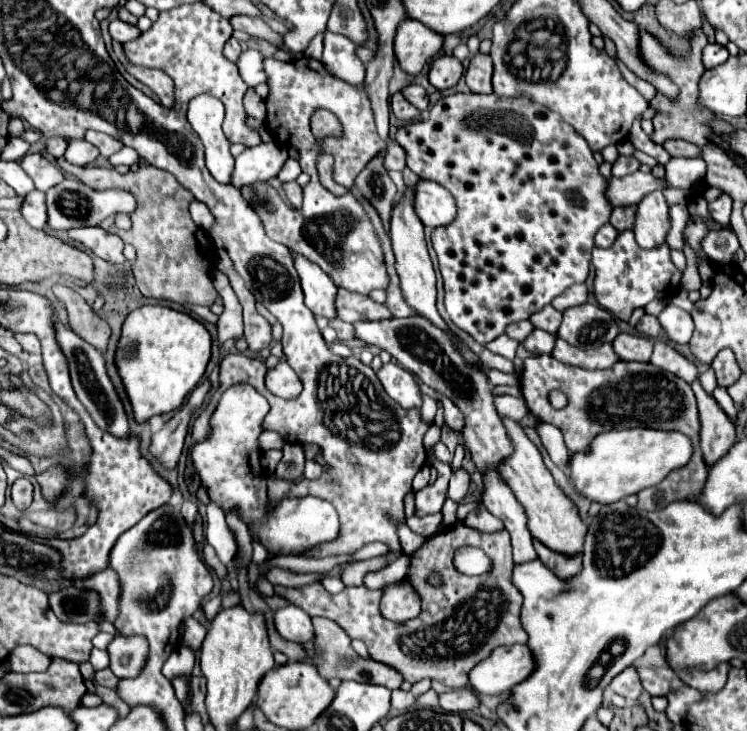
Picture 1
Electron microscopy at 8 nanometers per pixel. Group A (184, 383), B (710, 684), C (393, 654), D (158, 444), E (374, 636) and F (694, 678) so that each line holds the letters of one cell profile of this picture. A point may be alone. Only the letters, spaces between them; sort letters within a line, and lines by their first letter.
A
B F
C E
D

